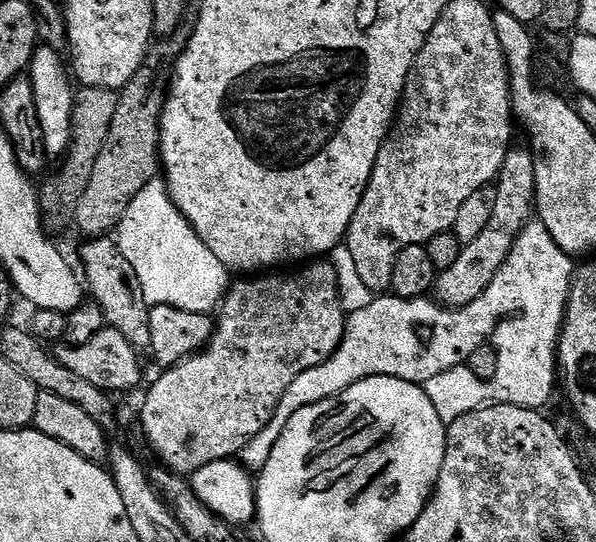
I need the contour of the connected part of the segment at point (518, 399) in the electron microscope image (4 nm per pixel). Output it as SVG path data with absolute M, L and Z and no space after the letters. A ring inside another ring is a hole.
M533 219L530 220L529 224L526 225L524 229L522 229L521 234L514 239L513 246L507 255L507 259L503 263L503 267L499 267L495 279L491 279L491 287L487 287L487 291L483 291L483 295L479 295L479 299L475 299L475 303L471 303L467 307L463 307L462 309L442 308L440 310L441 314L439 314L438 317L421 317L421 304L423 304L423 301L420 297L416 297L415 299L403 299L402 297L395 297L392 295L374 296L373 302L367 307L363 307L363 311L355 311L354 313L348 314L345 323L345 334L337 350L335 350L323 363L319 363L319 367L311 367L307 371L303 371L295 379L295 383L291 383L291 387L287 387L287 391L283 391L283 399L279 399L279 407L275 407L275 415L267 423L267 427L263 427L263 431L259 431L259 435L255 435L255 439L251 439L251 443L247 443L247 447L241 449L239 454L240 464L250 471L260 471L267 463L267 459L271 455L271 451L275 447L279 435L283 435L283 427L291 419L291 415L295 415L295 411L299 411L303 407L314 405L323 399L339 395L344 389L351 387L356 381L362 381L368 377L394 377L395 379L403 379L404 381L424 383L427 379L431 379L443 371L451 371L451 367L466 364L468 356L471 355L476 348L486 344L486 342L492 345L498 355L498 367L496 368L492 380L496 400L503 405L518 405L524 409L544 410L544 405L553 397L553 381L555 385L557 377L555 368L558 366L557 342L561 336L561 327L565 320L565 304L569 302L569 287L573 280L574 272L574 258L570 256L570 254L563 252L559 247L559 243L555 243L555 239L551 239L551 231L547 231L547 227L543 227L543 223L540 219Z

